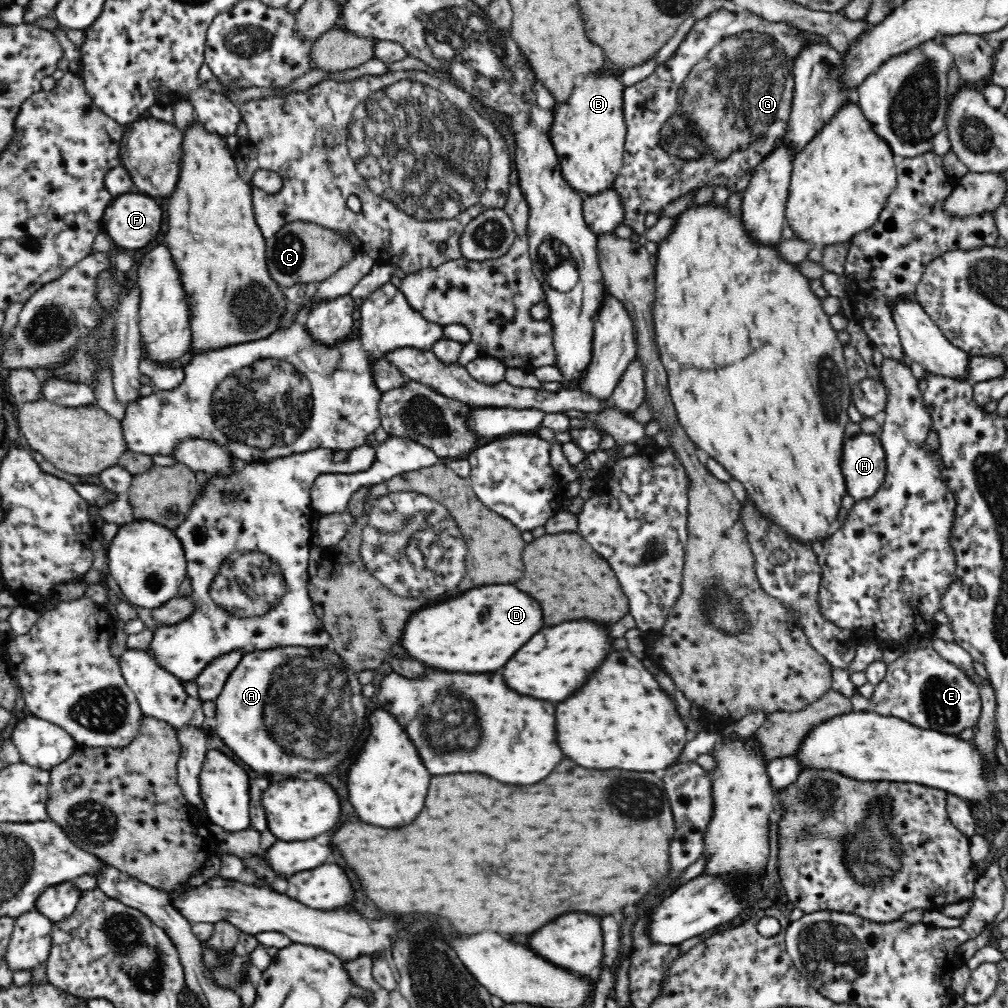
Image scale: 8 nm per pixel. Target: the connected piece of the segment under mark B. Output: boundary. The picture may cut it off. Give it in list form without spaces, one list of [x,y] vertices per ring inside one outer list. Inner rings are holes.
[[[607,68],[599,74],[590,74],[582,82],[577,83],[566,102],[559,103],[554,113],[554,122],[550,126],[548,138],[555,148],[555,153],[560,161],[561,173],[564,180],[583,196],[600,194],[608,188],[613,188],[620,169],[623,165],[623,152],[625,149],[625,136],[627,127],[623,115],[623,90],[619,79],[619,72]]]

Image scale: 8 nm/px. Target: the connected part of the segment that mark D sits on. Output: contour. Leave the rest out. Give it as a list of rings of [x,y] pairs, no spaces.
[[[492,584],[492,586],[472,588],[464,592],[462,596],[416,610],[408,618],[408,624],[406,624],[406,630],[402,632],[400,642],[402,642],[402,648],[410,650],[412,658],[418,658],[432,668],[440,668],[448,672],[482,674],[482,672],[494,672],[502,668],[510,660],[510,656],[514,656],[540,628],[542,628],[542,610],[538,602],[534,602],[534,598],[520,592],[516,586]]]

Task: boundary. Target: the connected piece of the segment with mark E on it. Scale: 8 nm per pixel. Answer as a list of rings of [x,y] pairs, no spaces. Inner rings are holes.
[[[932,646],[906,651],[887,665],[886,676],[874,685],[873,711],[882,716],[901,718],[924,730],[959,735],[980,718],[982,703],[978,686],[952,662],[942,658]]]

